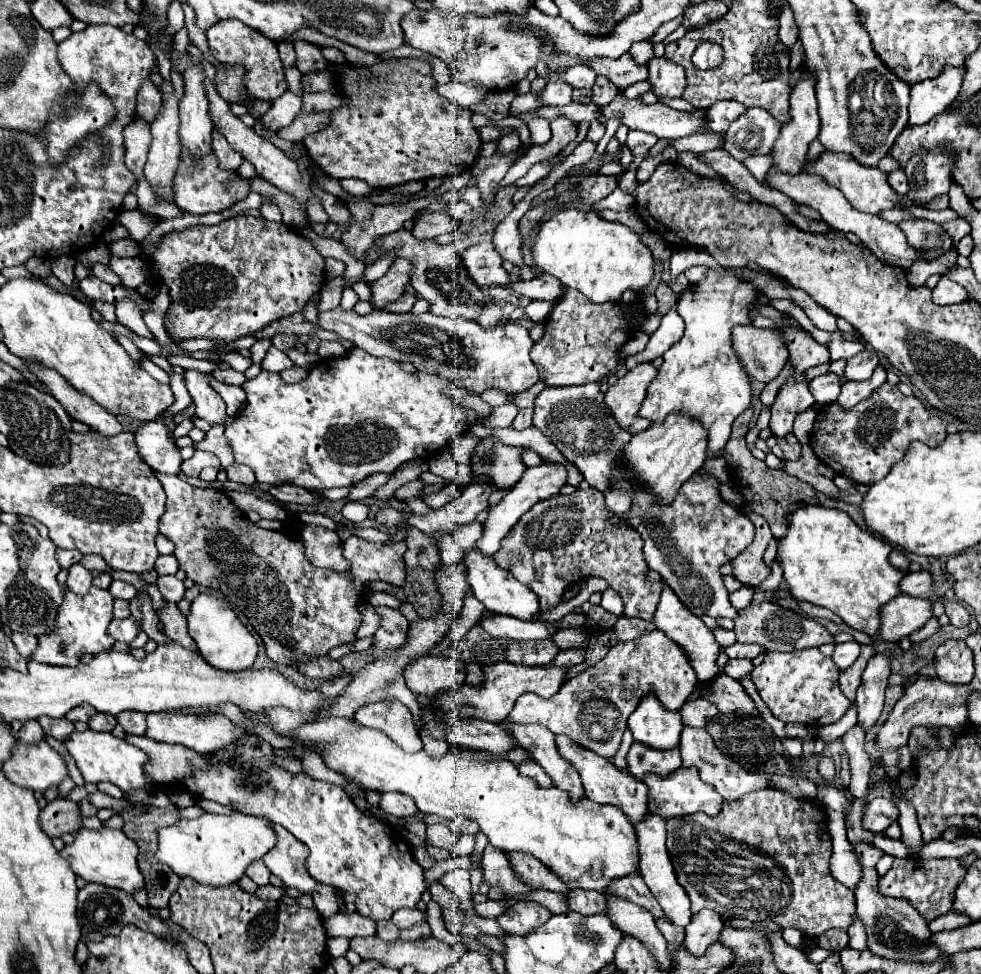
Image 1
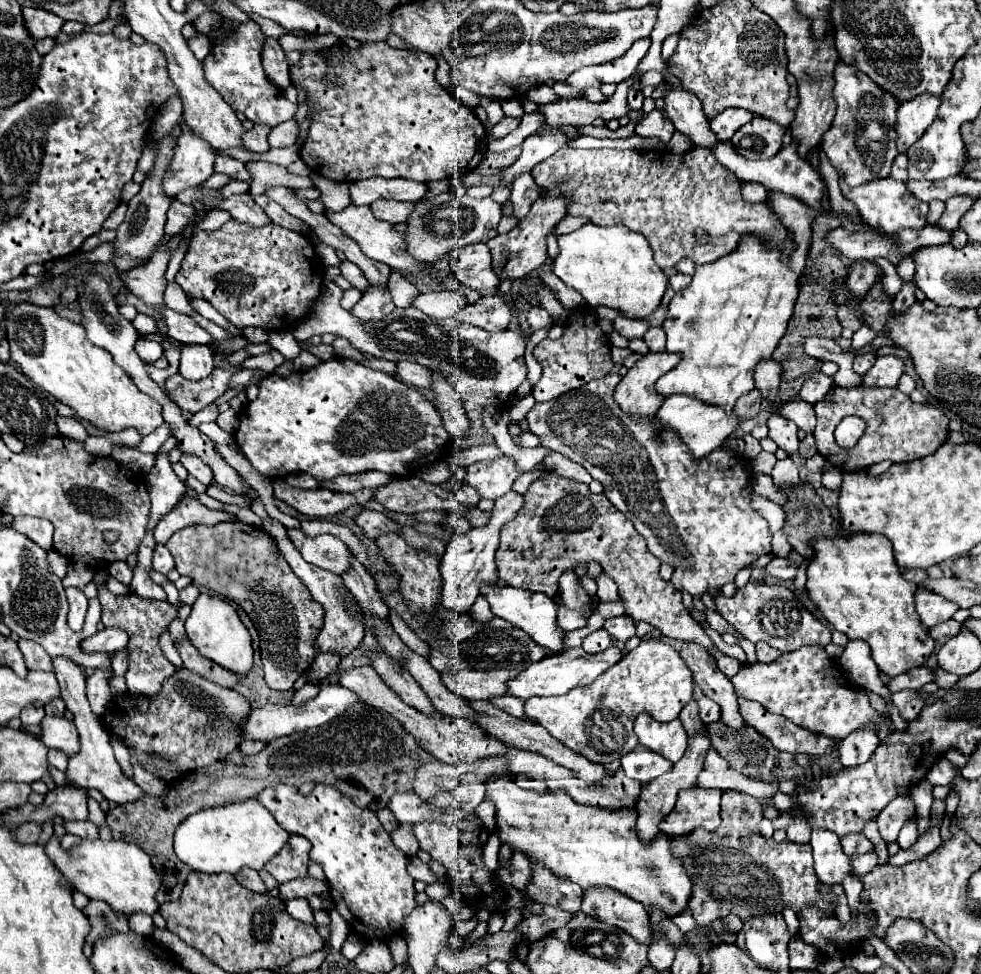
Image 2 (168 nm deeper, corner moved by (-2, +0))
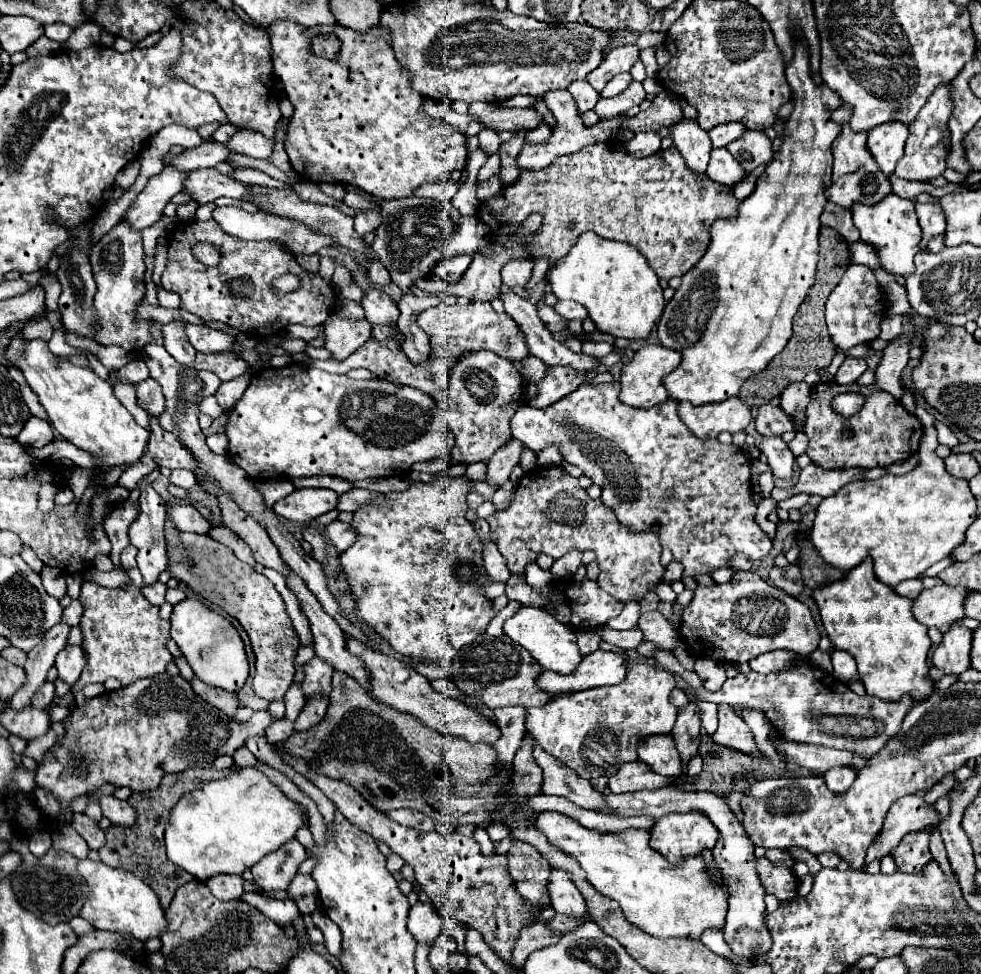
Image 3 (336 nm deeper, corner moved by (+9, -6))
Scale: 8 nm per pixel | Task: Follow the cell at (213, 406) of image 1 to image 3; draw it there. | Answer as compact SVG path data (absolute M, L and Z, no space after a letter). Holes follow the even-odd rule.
M173 320L169 324L161 326L163 332L163 346L165 350L183 366L191 366L195 360L195 348L187 340L187 334L183 332L183 320Z

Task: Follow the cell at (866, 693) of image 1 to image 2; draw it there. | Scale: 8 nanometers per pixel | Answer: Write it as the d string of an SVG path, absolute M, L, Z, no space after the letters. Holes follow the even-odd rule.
M864 726L862 730L850 732L842 744L840 744L840 762L844 766L858 766L864 764L876 746L880 744L878 740L878 726Z

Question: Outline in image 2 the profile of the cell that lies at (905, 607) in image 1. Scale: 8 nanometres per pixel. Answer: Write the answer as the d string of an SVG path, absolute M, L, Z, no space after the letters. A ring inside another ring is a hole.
M916 590L916 608L918 608L918 616L922 626L932 628L944 620L950 620L952 614L958 610L958 606L930 590Z

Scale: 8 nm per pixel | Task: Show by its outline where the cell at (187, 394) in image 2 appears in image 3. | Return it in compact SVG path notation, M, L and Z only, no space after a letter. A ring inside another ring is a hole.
M147 378L137 384L137 404L151 416L157 416L165 408L165 398L159 384L153 378Z

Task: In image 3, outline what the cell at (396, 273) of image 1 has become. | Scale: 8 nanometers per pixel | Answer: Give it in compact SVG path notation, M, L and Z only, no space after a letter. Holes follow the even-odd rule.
M331 316L325 324L325 348L333 360L345 360L371 336L371 324L363 320L343 320Z

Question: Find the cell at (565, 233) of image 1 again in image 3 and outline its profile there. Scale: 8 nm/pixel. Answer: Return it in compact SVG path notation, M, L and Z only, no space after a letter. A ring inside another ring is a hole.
M593 232L581 234L577 244L571 248L571 252L563 260L559 260L555 268L549 270L549 282L553 294L559 300L575 300L581 306L585 306L589 318L595 322L595 328L615 338L627 338L627 340L649 338L651 330L659 322L661 312L665 308L663 288L659 286L659 278L647 264L645 256L627 242L611 242Z

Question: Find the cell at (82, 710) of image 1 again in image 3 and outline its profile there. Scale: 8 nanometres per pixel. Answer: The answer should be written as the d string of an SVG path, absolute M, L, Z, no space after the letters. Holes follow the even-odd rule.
M91 582L81 584L81 596L79 602L83 604L83 616L81 616L81 634L83 634L83 652L87 652L87 664L81 672L79 682L71 688L73 694L77 694L85 684L105 682L107 678L117 678L123 686L129 686L141 678L151 678L155 674L163 674L165 666L173 660L169 654L165 642L169 640L169 620L159 618L159 606L153 606L143 594L141 588L137 588L133 582L121 588L103 588Z

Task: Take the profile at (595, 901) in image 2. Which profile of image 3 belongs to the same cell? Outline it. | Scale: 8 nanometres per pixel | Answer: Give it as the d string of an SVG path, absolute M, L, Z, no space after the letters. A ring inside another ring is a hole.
M551 868L551 876L547 878L547 890L551 896L551 908L559 914L567 914L571 918L589 922L589 912L583 896L567 876L567 872Z

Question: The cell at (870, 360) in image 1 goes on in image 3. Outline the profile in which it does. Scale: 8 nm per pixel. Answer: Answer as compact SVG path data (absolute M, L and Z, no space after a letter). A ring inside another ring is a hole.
M847 358L839 366L839 370L837 370L833 380L839 382L839 384L853 384L865 370L867 370L867 364L865 364L863 358Z

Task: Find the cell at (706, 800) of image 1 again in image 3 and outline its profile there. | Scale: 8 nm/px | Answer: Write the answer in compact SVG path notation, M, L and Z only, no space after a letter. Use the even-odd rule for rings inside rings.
M699 812L667 814L651 828L651 848L671 864L679 864L687 856L699 856L703 850L713 850L717 838L717 828Z

